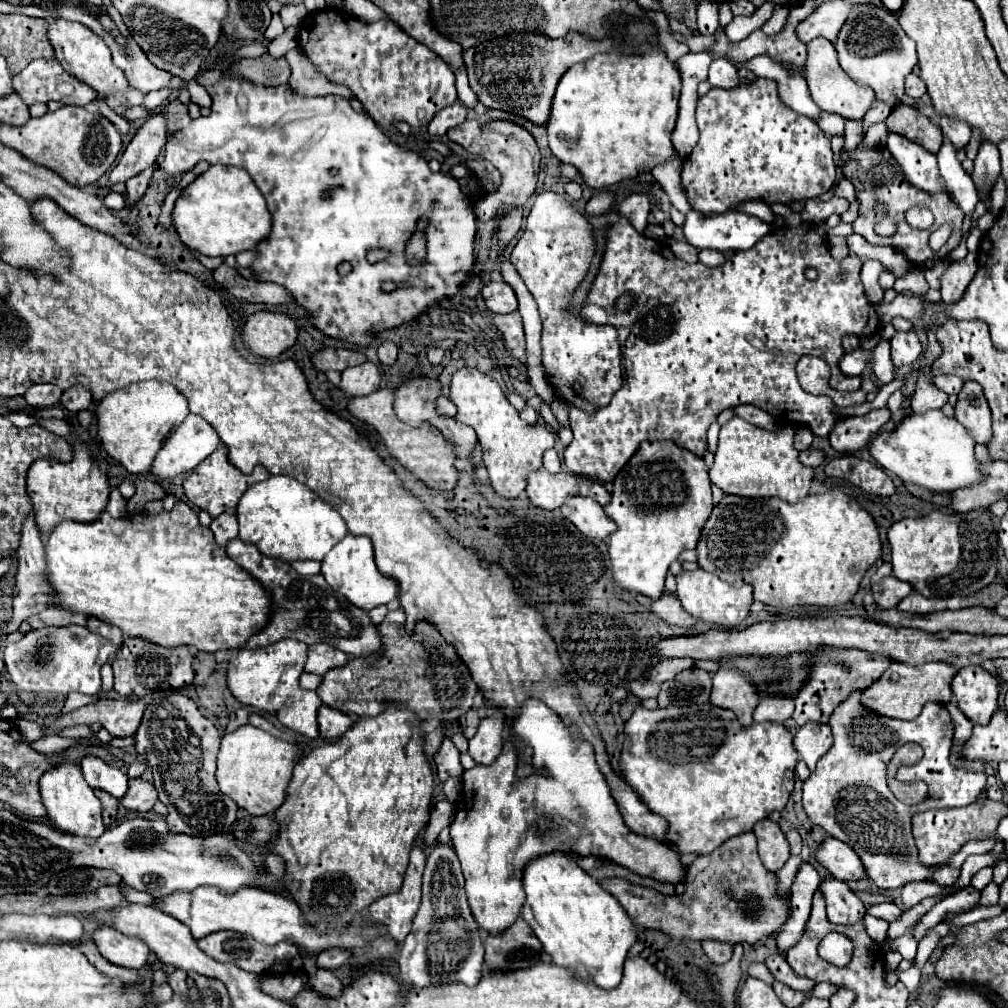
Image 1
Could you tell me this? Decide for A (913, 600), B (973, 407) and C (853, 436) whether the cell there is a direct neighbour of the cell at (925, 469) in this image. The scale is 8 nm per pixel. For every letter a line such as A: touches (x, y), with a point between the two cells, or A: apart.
A: apart
B: touches (965, 429)
C: touches (876, 435)

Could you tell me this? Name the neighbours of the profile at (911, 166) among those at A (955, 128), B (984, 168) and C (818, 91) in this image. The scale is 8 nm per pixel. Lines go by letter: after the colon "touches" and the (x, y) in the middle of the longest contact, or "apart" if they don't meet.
A: apart
B: apart
C: apart

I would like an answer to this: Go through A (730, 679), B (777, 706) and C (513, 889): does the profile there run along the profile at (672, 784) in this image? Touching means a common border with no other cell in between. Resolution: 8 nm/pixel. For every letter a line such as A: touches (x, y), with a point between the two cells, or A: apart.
A: touches (732, 712)
B: touches (767, 721)
C: touches (672, 846)

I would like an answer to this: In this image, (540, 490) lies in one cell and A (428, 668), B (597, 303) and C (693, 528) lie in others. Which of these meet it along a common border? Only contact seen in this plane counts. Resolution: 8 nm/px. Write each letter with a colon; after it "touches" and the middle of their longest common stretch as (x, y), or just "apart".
A: apart
B: touches (585, 475)
C: touches (611, 497)

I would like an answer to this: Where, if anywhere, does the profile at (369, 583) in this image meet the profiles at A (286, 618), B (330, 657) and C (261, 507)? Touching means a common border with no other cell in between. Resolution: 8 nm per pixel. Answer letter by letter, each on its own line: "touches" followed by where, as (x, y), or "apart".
A: touches (341, 593)
B: apart
C: touches (333, 546)

